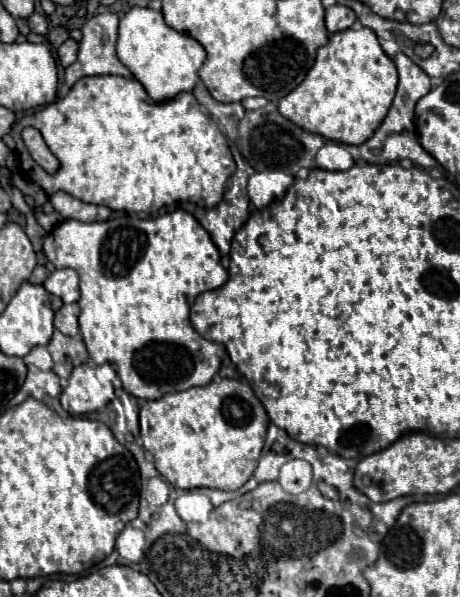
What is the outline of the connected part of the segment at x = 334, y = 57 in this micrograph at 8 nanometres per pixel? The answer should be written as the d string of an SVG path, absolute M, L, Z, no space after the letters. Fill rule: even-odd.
M369 28L331 34L305 80L281 98L281 114L299 128L341 144L363 144L383 122L397 88L397 68Z

